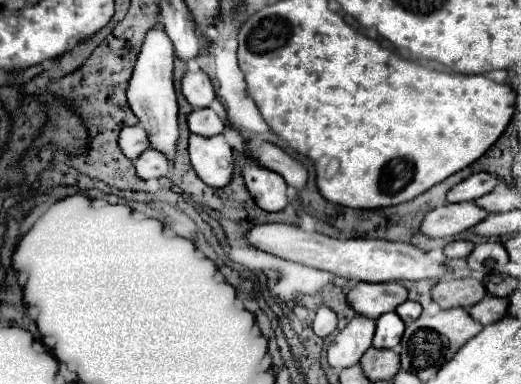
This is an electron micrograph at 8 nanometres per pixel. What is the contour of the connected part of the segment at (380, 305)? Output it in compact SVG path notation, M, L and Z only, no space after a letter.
M358 283L348 293L348 305L358 313L370 319L378 319L380 315L394 311L400 303L408 299L408 291L404 285L392 283Z

